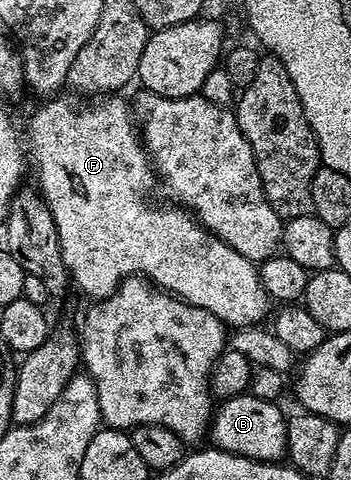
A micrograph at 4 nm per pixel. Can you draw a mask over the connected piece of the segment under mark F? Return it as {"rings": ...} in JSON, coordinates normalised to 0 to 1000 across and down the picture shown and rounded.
{"rings":[[[302,196],[293,198],[288,204],[268,204],[259,217],[219,217],[211,208],[154,208],[165,204],[142,204],[134,217],[120,217],[111,221],[108,227],[100,229],[97,235],[85,242],[85,260],[74,267],[74,300],[85,306],[85,333],[97,340],[97,367],[108,373],[108,383],[103,381],[105,398],[120,402],[120,415],[128,417],[131,427],[137,429],[137,438],[148,446],[148,454],[160,463],[160,488],[165,490],[165,502],[171,504],[171,529],[177,531],[177,544],[182,546],[182,554],[188,556],[188,571],[202,594],[211,592],[217,598],[225,600],[228,606],[236,608],[245,617],[268,617],[256,619],[265,621],[271,627],[293,625],[302,617],[316,617],[330,602],[336,602],[339,592],[348,590],[350,581],[365,575],[402,575],[407,579],[422,579],[427,590],[450,594],[453,600],[462,602],[464,608],[479,608],[490,617],[504,617],[516,623],[530,625],[547,638],[558,638],[561,642],[578,642],[581,646],[593,646],[598,652],[610,656],[618,667],[632,669],[635,675],[652,679],[658,685],[675,688],[684,683],[709,683],[715,679],[735,679],[749,673],[746,667],[772,656],[775,650],[775,627],[769,623],[769,615],[758,610],[752,604],[752,596],[741,588],[741,579],[735,577],[735,558],[729,556],[726,544],[709,542],[707,538],[695,538],[695,529],[684,529],[664,517],[661,513],[635,504],[630,494],[618,492],[613,483],[601,483],[598,477],[584,475],[578,467],[564,458],[564,452],[553,448],[550,442],[533,438],[527,431],[519,429],[493,429],[496,433],[470,433],[462,425],[425,425],[416,419],[416,398],[425,396],[427,390],[436,388],[439,375],[444,383],[444,360],[439,356],[439,346],[427,329],[425,317],[416,313],[416,302],[405,298],[399,290],[399,269],[387,256],[385,244],[376,240],[376,225],[368,215],[359,217],[348,210],[350,202],[336,196]]]}

